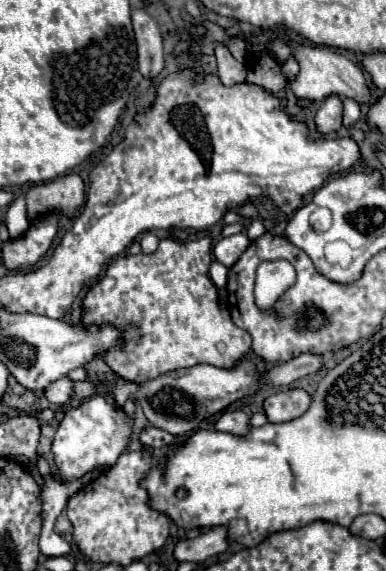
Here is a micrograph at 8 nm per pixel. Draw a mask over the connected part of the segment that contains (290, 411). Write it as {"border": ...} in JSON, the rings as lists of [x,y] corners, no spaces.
{"border":[[[286,390],[272,394],[264,400],[264,410],[270,422],[290,422],[298,416],[302,416],[310,408],[312,396],[306,390]]]}

